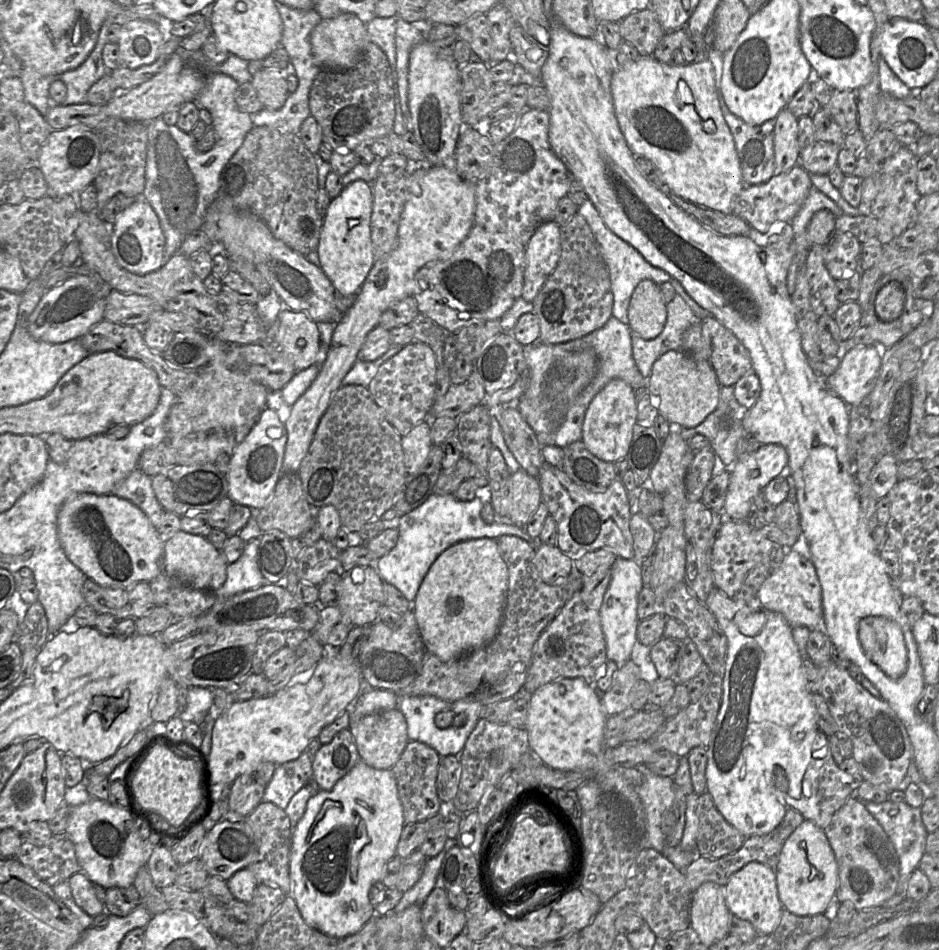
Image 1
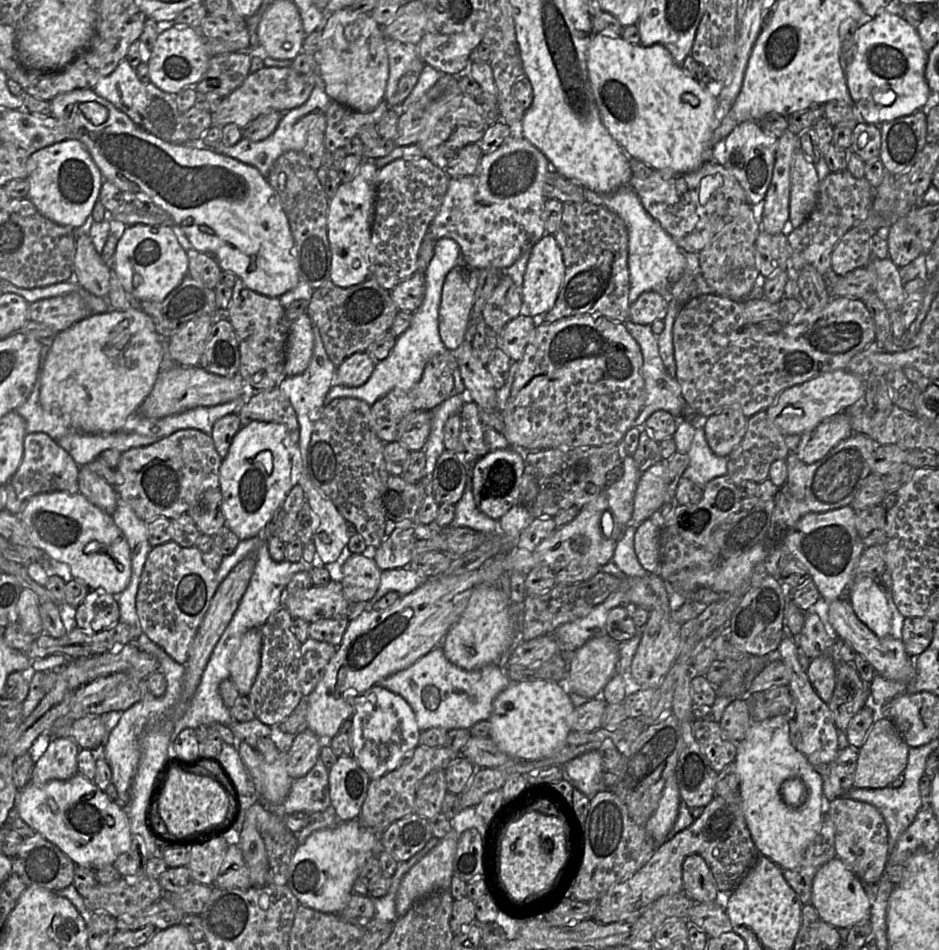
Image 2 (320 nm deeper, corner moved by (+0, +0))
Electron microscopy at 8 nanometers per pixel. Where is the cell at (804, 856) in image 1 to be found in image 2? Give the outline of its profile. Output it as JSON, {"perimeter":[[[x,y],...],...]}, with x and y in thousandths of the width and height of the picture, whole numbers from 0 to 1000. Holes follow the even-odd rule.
{"perimeter":[[[892,903],[876,911],[866,926],[864,953],[876,969],[889,977],[905,977],[927,968],[929,947],[924,934]]]}

